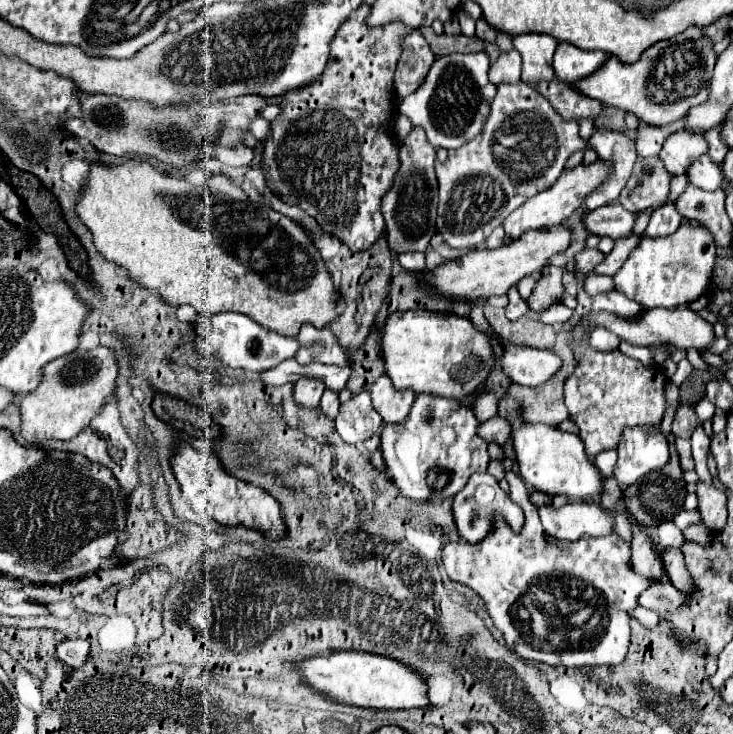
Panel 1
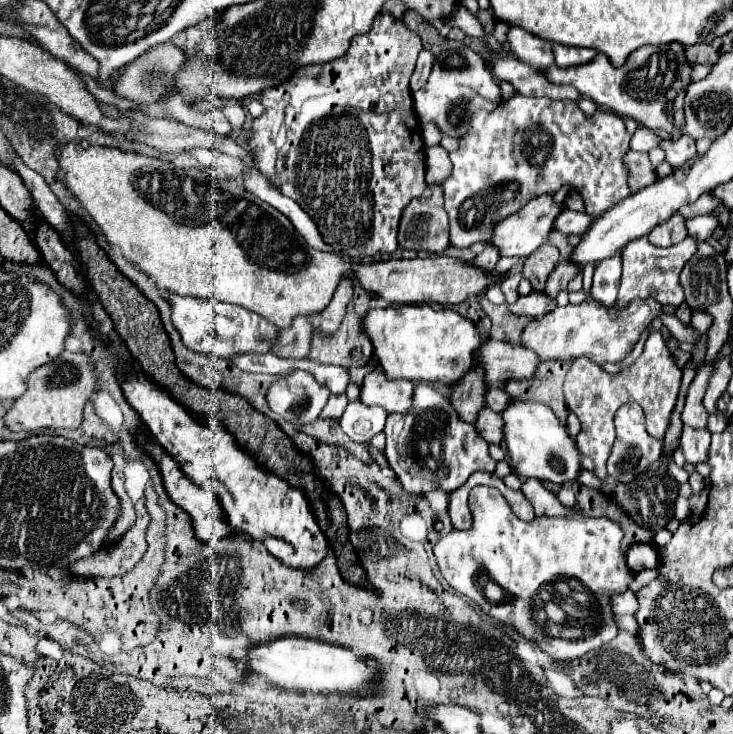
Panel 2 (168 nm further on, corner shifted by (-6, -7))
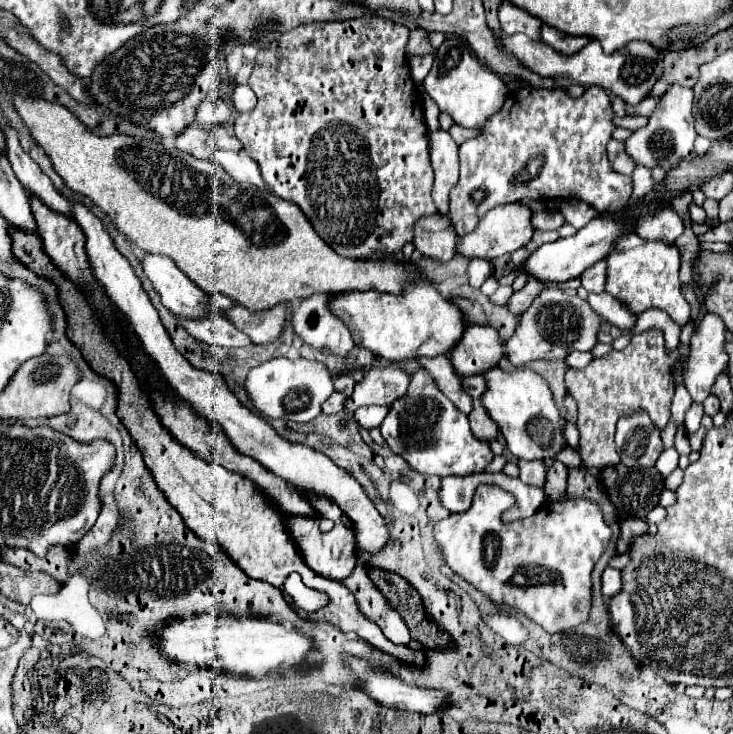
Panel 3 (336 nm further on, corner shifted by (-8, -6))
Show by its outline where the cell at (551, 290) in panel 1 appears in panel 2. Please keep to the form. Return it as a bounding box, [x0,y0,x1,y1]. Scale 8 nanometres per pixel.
[523,243,559,291]

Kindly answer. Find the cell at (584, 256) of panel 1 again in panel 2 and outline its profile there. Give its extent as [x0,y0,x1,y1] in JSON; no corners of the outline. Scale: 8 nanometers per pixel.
[545,263,579,299]

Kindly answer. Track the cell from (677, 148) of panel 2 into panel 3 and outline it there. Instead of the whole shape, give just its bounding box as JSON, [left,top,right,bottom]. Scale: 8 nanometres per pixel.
[625,86,695,166]

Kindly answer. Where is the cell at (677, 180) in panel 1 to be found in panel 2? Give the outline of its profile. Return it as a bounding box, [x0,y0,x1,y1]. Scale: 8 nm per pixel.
[591,253,621,307]

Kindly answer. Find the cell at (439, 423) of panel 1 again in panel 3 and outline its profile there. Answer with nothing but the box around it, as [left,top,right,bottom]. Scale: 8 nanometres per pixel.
[381,368,493,476]

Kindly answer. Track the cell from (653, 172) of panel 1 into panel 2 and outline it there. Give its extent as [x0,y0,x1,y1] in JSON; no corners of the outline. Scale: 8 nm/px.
[625,151,657,193]

